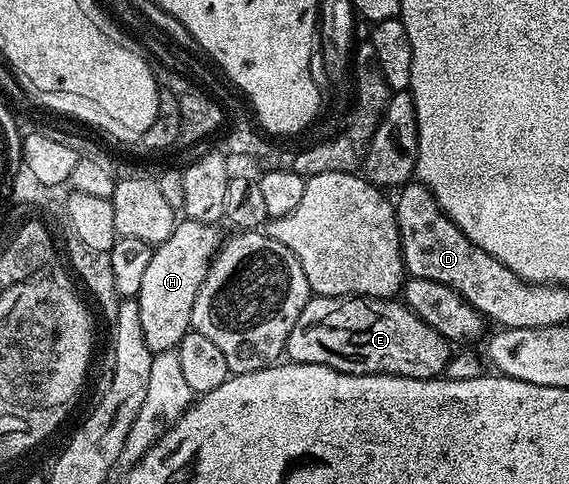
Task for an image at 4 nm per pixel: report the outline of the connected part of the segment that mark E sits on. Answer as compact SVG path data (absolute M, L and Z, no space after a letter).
M316 296L300 310L292 334L288 334L286 351L287 361L296 364L323 364L332 370L361 376L407 376L432 380L441 377L447 371L452 359L451 341L445 340L428 322L407 308L398 298L375 298L373 296Z

